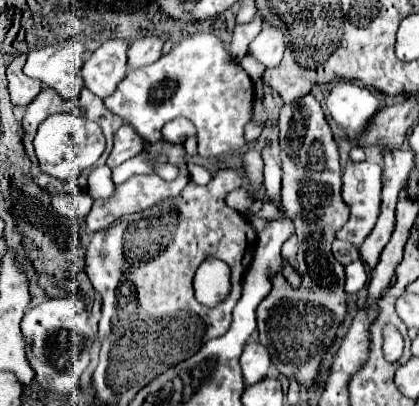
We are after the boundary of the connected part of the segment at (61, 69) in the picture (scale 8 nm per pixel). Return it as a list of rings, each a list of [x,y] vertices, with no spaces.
[[[67,39],[29,53],[25,73],[41,79],[43,85],[53,87],[63,99],[71,101],[79,97],[83,89],[81,67],[85,47],[77,39]]]

